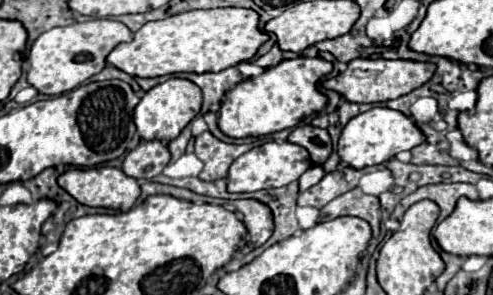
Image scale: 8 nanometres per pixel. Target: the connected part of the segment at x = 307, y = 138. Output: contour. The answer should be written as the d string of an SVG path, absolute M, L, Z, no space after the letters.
M299 126L299 128L293 128L293 132L289 134L289 140L303 146L309 152L311 162L315 166L325 164L327 158L331 156L331 138L327 130L321 130L315 126Z

